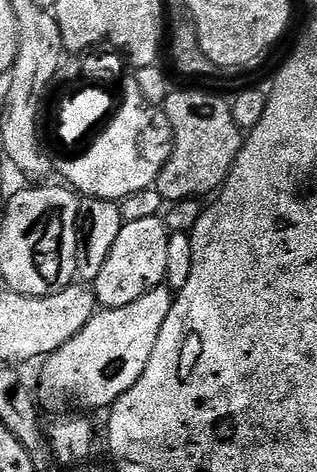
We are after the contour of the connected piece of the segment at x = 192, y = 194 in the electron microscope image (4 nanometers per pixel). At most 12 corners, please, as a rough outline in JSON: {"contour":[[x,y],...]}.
{"contour":[[174,89],[165,204],[219,192],[244,145],[231,102]]}

